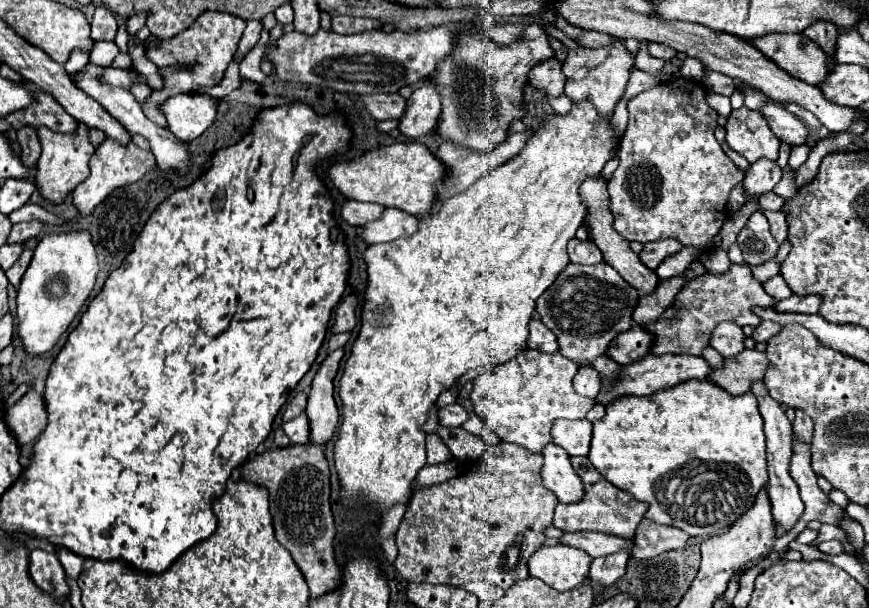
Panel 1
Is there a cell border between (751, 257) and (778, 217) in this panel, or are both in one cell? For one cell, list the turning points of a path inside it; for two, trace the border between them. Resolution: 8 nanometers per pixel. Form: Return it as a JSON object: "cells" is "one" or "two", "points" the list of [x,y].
{"cells":"two","points":[[761,210],[762,214],[764,214],[764,216],[766,216],[766,218],[768,219],[771,233],[774,235],[776,242],[780,245]]}

